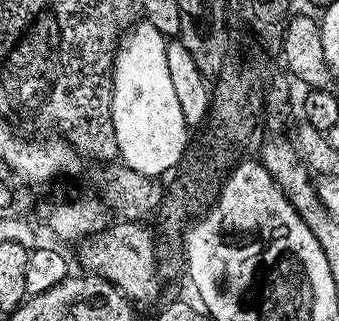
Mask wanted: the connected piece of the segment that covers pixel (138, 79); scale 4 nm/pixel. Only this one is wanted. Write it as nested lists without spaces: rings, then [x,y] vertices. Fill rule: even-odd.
[[[146,21],[138,22],[132,29],[126,30],[120,40],[117,53],[113,57],[113,96],[109,108],[115,125],[117,153],[124,166],[139,174],[161,177],[164,171],[171,170],[184,157],[191,127],[183,117],[179,97],[175,94],[175,85],[171,85],[167,39]]]

